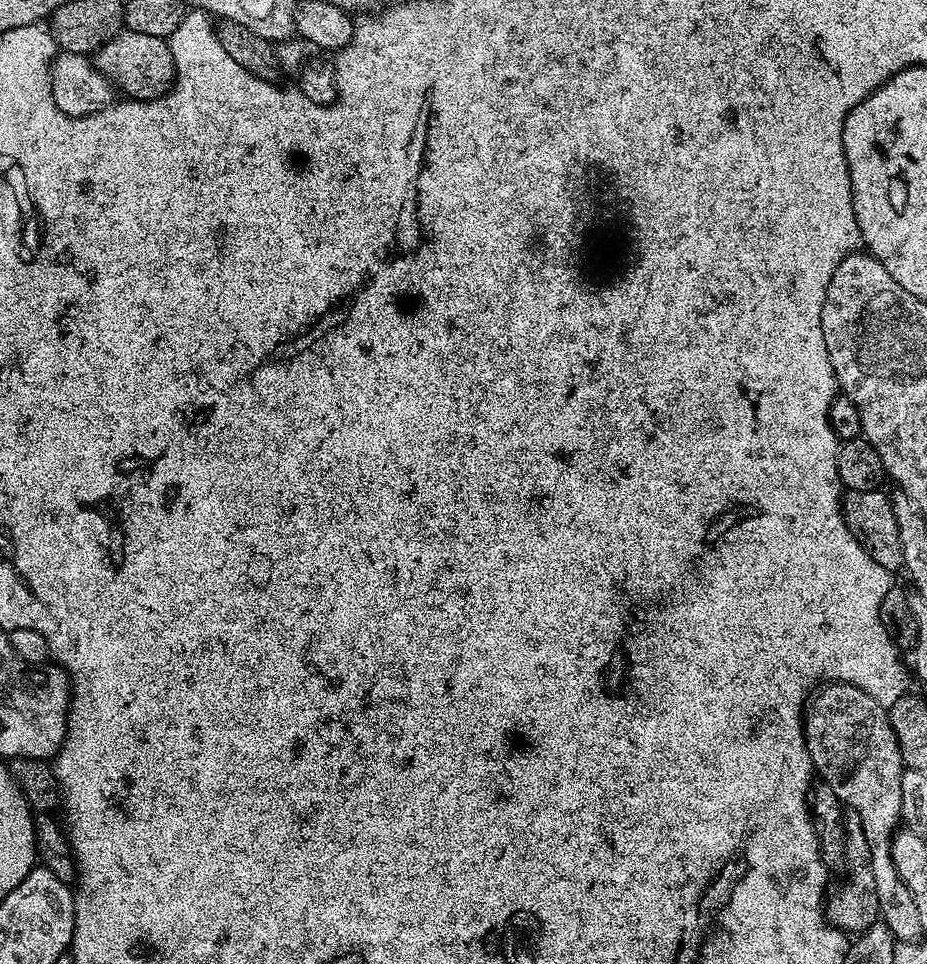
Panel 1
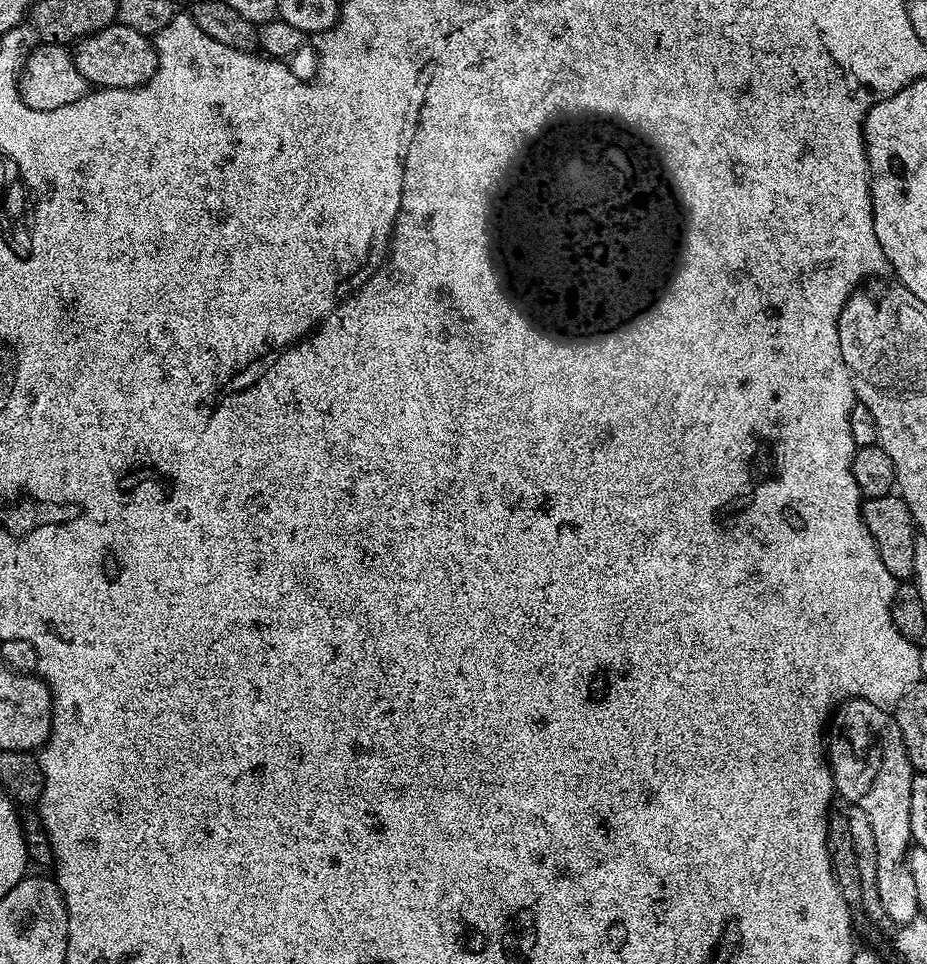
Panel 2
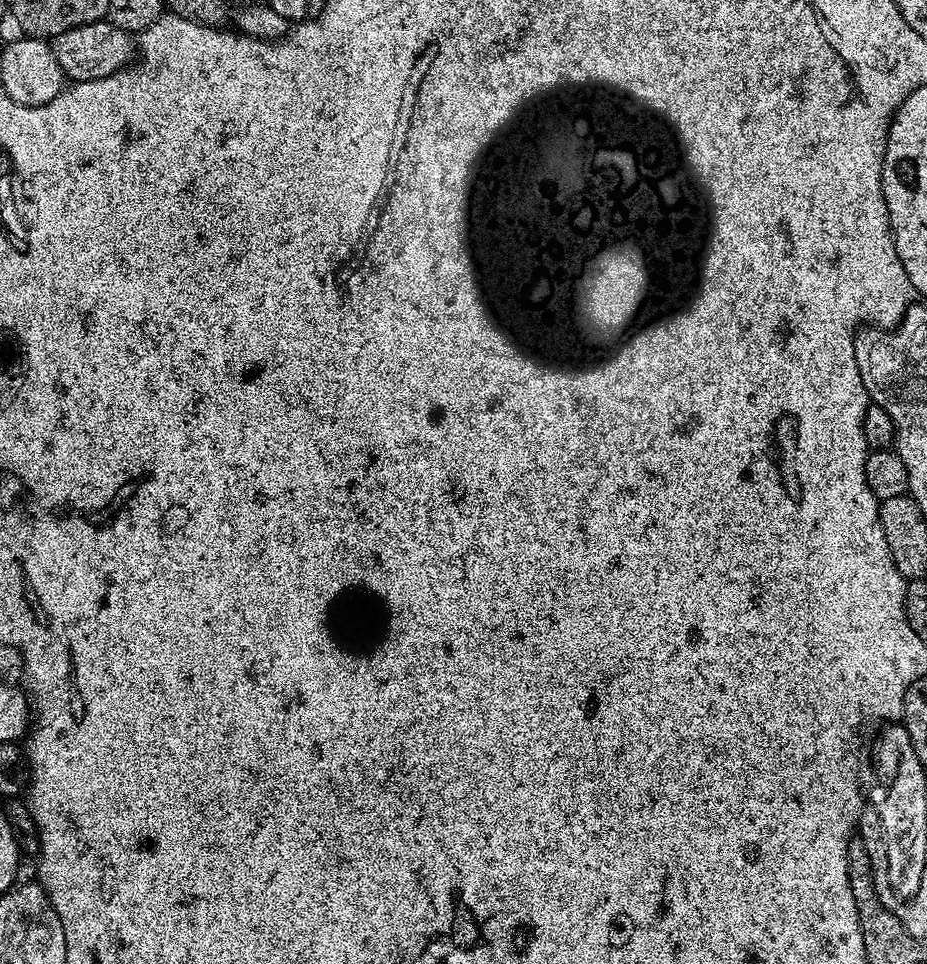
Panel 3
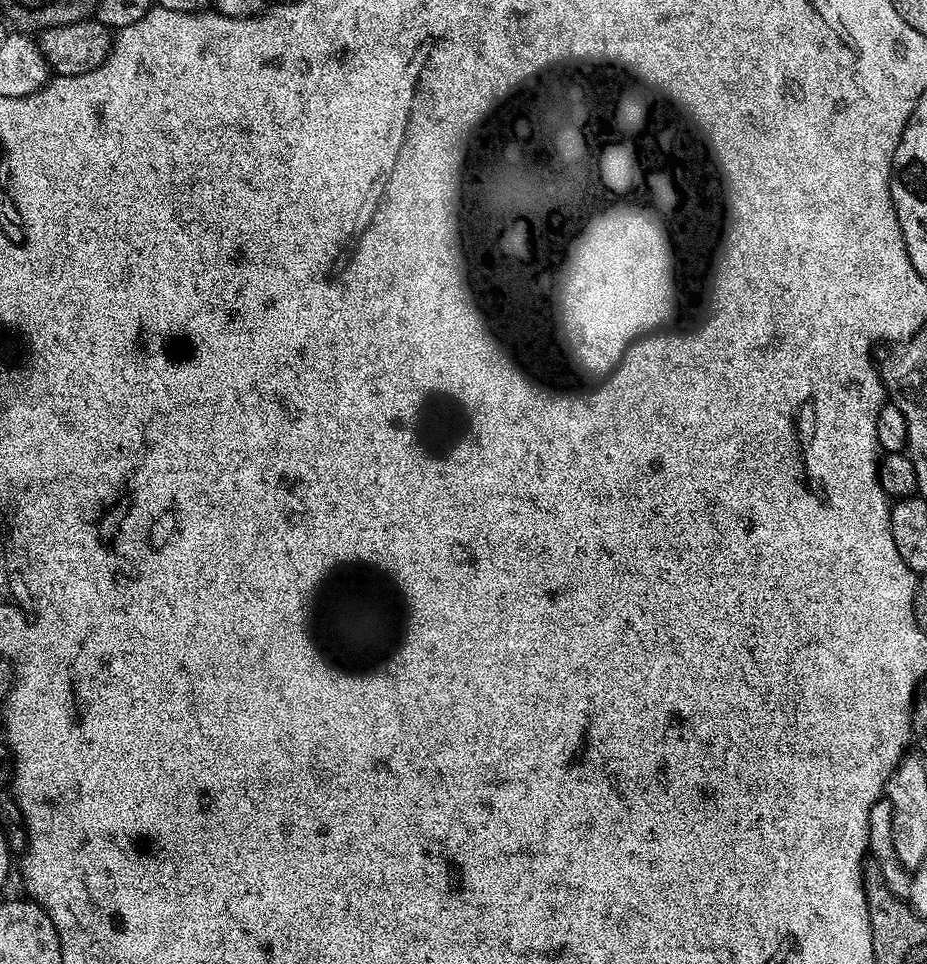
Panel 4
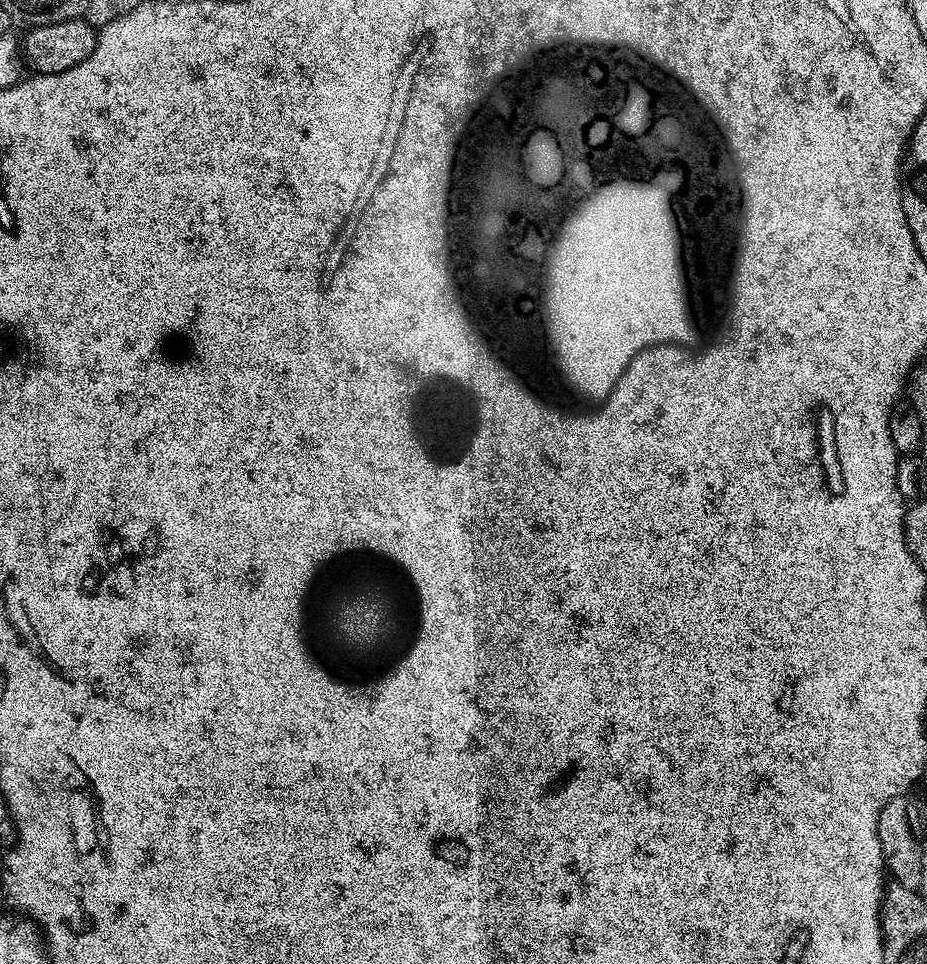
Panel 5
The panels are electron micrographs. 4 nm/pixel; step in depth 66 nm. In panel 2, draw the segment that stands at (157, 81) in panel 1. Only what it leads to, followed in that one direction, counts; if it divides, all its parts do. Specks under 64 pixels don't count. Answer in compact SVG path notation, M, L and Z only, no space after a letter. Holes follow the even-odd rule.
M117 22L106 26L106 30L98 30L76 41L71 54L74 66L78 66L78 74L82 74L82 78L86 78L89 85L97 89L119 90L141 88L148 83L160 67L157 49L157 45L149 37L138 34L138 30L130 30L130 26L122 26Z

